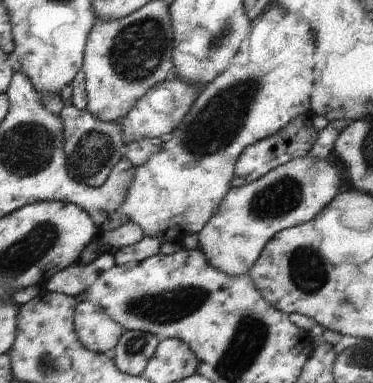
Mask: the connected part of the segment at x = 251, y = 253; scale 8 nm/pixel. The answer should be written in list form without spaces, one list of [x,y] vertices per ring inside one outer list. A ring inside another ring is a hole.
[[[297,158],[274,168],[250,184],[231,187],[217,211],[199,232],[198,249],[206,262],[228,276],[245,275],[267,242],[281,230],[314,220],[340,192],[342,176],[330,158]]]

